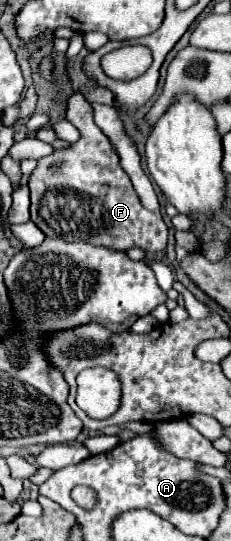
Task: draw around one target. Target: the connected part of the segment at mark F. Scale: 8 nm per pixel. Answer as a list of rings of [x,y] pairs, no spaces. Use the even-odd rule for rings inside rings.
[[[72,94],[68,98],[68,110],[66,118],[76,126],[82,128],[80,140],[74,142],[68,148],[54,150],[52,154],[38,160],[36,170],[30,176],[30,220],[48,236],[48,238],[64,238],[66,242],[88,242],[94,246],[114,248],[120,252],[126,252],[134,246],[146,250],[146,252],[162,252],[168,242],[168,226],[164,222],[164,216],[160,212],[150,212],[142,206],[136,190],[132,188],[132,182],[128,174],[122,170],[116,150],[112,148],[110,140],[102,134],[102,130],[92,120],[92,106],[84,100],[82,94]],[[52,162],[60,162],[60,168],[56,172],[50,170]]]

